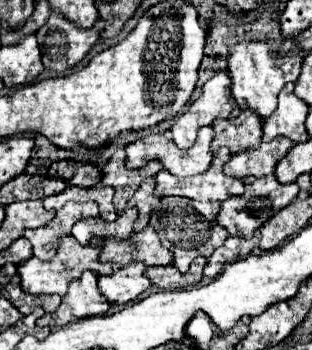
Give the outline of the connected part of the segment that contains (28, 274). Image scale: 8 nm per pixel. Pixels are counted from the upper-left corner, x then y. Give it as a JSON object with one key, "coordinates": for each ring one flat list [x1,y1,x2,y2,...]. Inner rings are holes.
{"coordinates":[[64,234,58,240,58,250,56,256,50,262,42,262,36,256,32,256,30,260,26,260,24,264,18,266,18,274,20,274,20,286,24,288,24,292,28,294,66,294,66,288,72,280,80,278,84,270,92,270,96,274,110,274,114,268,112,264,102,264,98,262,98,254,102,248,102,238,94,238,90,240,90,244,78,244,78,240,74,240,72,234]]}

